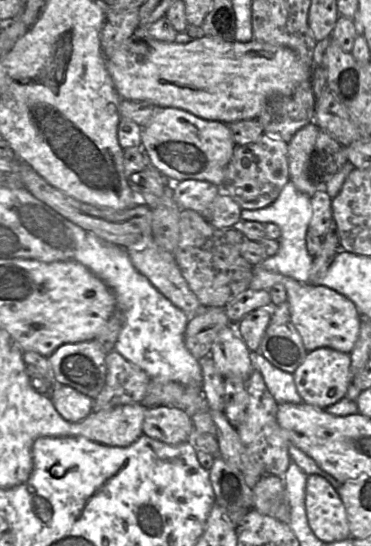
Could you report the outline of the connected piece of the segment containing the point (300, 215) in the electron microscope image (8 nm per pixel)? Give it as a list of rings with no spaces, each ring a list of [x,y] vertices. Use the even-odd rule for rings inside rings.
[[[289,180],[273,203],[260,209],[242,209],[240,216],[241,219],[247,221],[257,221],[262,224],[274,223],[280,228],[278,252],[273,256],[268,256],[260,264],[263,269],[291,277],[302,283],[309,282],[309,273],[314,259],[306,248],[306,233],[312,216],[311,197],[298,191]]]

